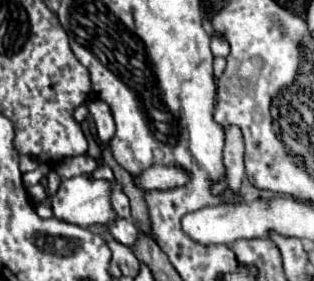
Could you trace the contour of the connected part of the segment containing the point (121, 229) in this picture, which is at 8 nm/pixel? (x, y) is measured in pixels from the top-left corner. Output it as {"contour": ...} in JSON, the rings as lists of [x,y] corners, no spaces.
{"contour":[[[117,219],[117,221],[111,221],[109,223],[109,231],[111,235],[121,243],[121,245],[127,245],[127,247],[133,247],[137,237],[139,237],[139,231],[137,227],[127,221],[127,219]]]}

